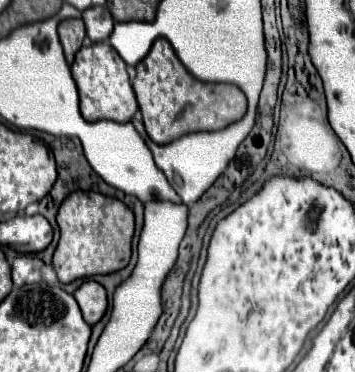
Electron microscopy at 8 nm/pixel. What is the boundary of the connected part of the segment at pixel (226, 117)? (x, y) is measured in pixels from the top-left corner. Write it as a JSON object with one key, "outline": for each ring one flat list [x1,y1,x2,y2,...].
{"outline":[[157,38,149,54,137,64,133,90,137,94,139,110,143,114,145,130,149,138,157,144,167,144,189,132,221,130,231,122,239,120,247,110,245,94,237,86,195,80,185,70,185,66,165,38]]}

